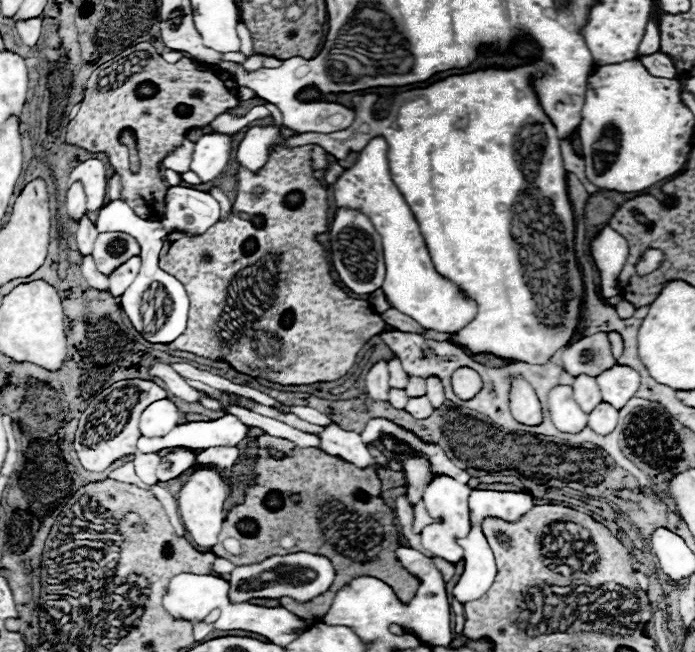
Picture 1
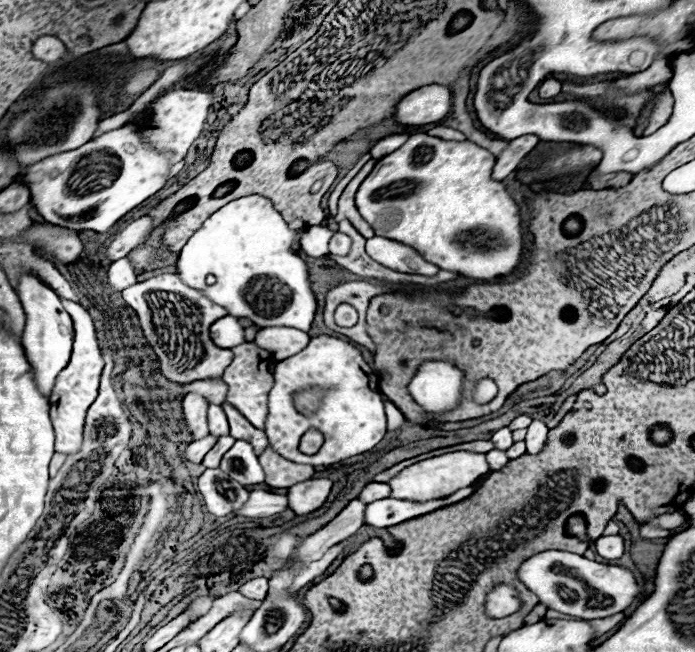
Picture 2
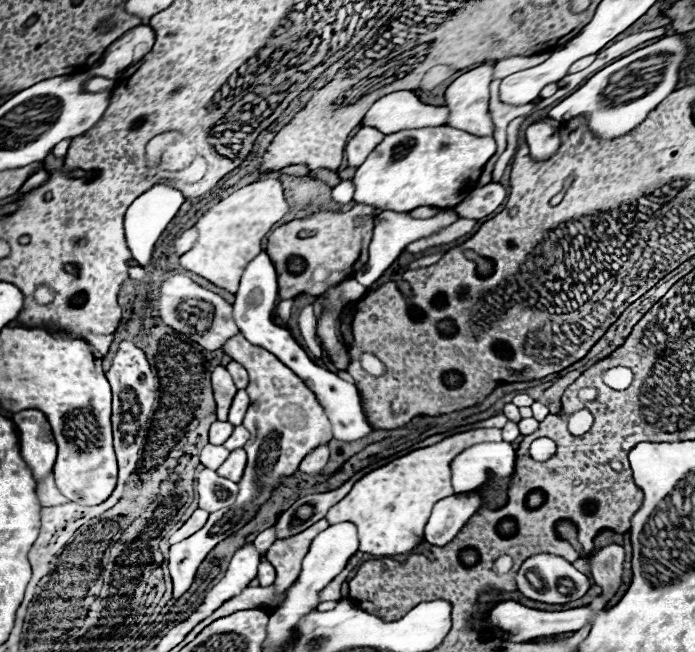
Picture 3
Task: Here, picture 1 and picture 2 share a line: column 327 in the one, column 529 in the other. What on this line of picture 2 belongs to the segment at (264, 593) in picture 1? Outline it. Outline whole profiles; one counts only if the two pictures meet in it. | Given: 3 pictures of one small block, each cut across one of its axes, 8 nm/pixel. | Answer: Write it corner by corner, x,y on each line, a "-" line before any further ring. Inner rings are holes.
546,550
546,552
536,554
534,558
524,560
516,576
530,592
534,592
540,598
540,604
544,604
550,610
578,616
578,618
604,618
616,612
624,612
640,594
640,586
636,584
636,578
630,570
620,568
620,566
598,564
594,560
588,560
584,556
566,552
566,550
-
556,586
566,586
574,590
578,600
564,602
556,594

